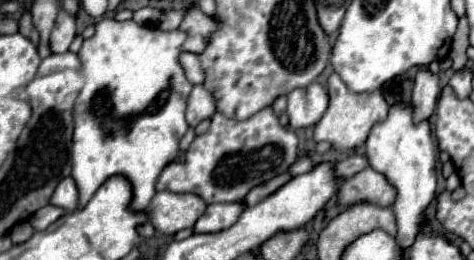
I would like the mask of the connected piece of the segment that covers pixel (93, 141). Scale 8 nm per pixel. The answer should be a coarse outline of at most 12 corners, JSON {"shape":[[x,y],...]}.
{"shape":[[101,19],[71,177],[147,209],[189,129],[183,31]]}

